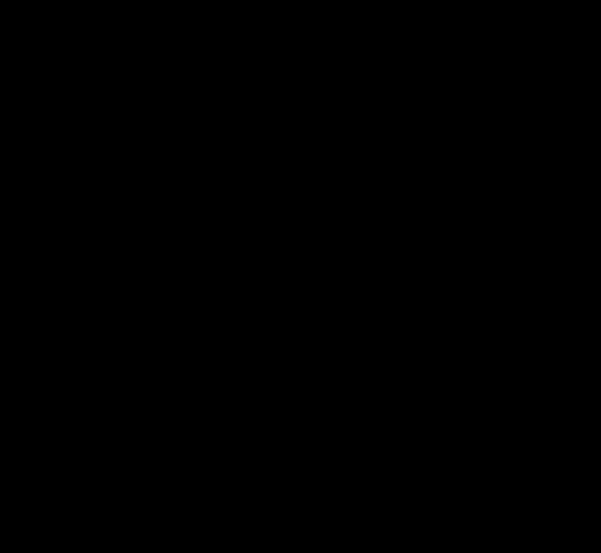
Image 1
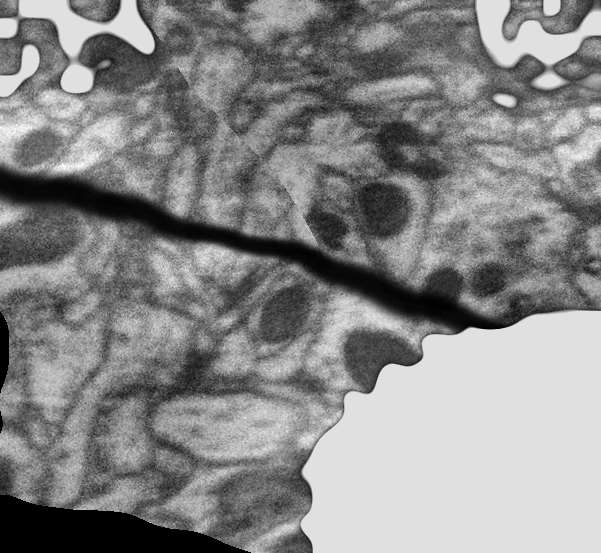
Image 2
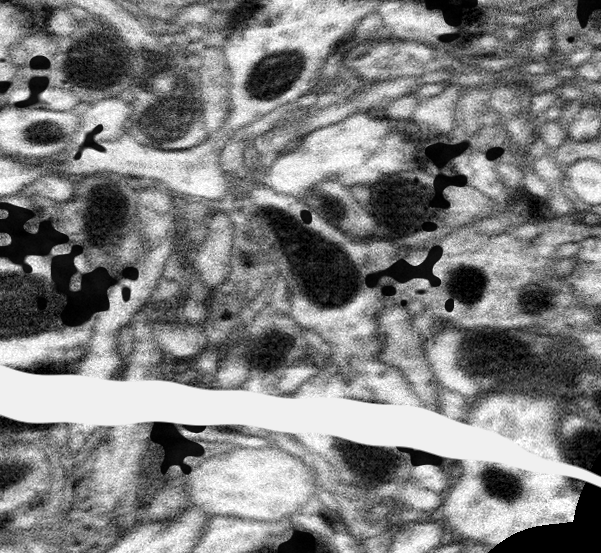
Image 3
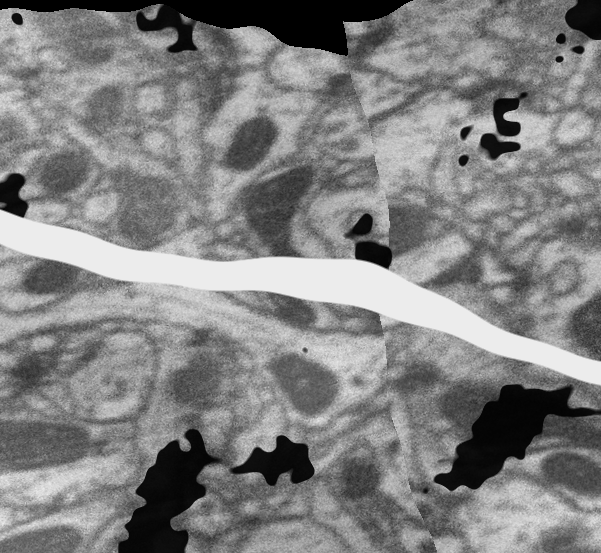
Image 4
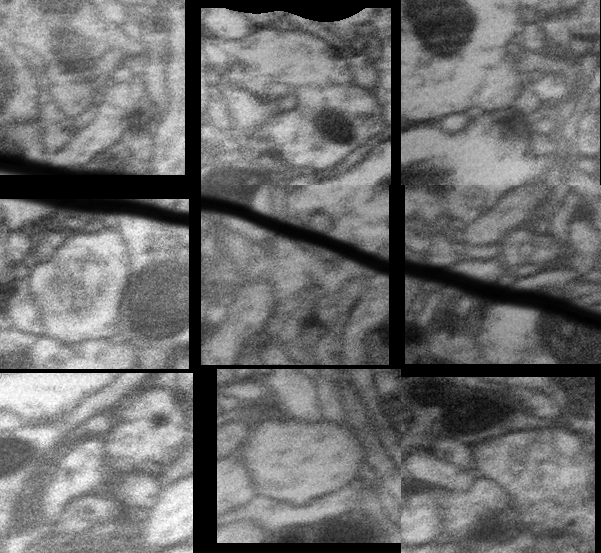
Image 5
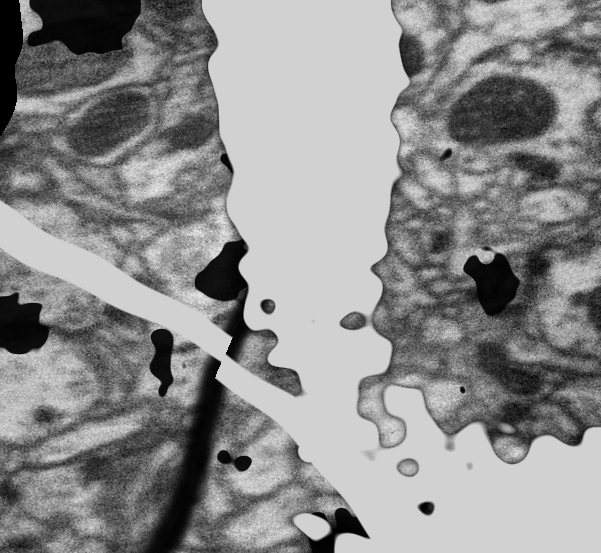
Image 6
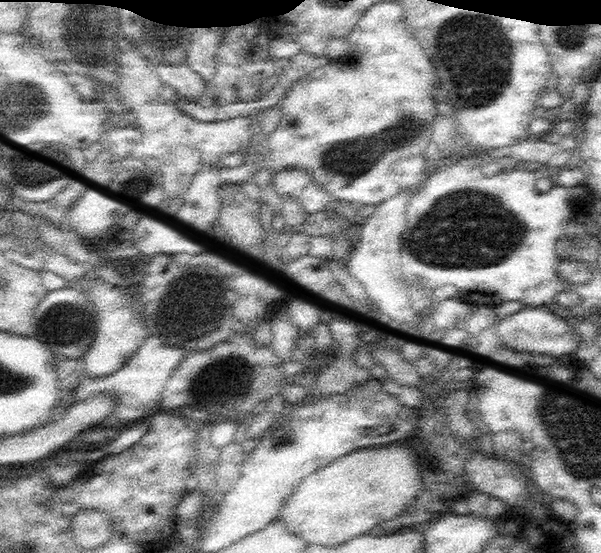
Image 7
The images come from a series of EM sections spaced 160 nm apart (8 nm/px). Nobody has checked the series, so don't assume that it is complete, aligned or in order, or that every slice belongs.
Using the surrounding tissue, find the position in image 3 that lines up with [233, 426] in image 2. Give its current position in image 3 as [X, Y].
[219, 487]

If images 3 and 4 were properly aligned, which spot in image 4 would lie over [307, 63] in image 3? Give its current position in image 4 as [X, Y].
[281, 131]

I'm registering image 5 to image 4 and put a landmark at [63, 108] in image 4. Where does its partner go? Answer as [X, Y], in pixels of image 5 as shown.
[35, 58]

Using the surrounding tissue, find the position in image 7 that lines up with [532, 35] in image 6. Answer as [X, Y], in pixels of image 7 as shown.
[498, 156]

